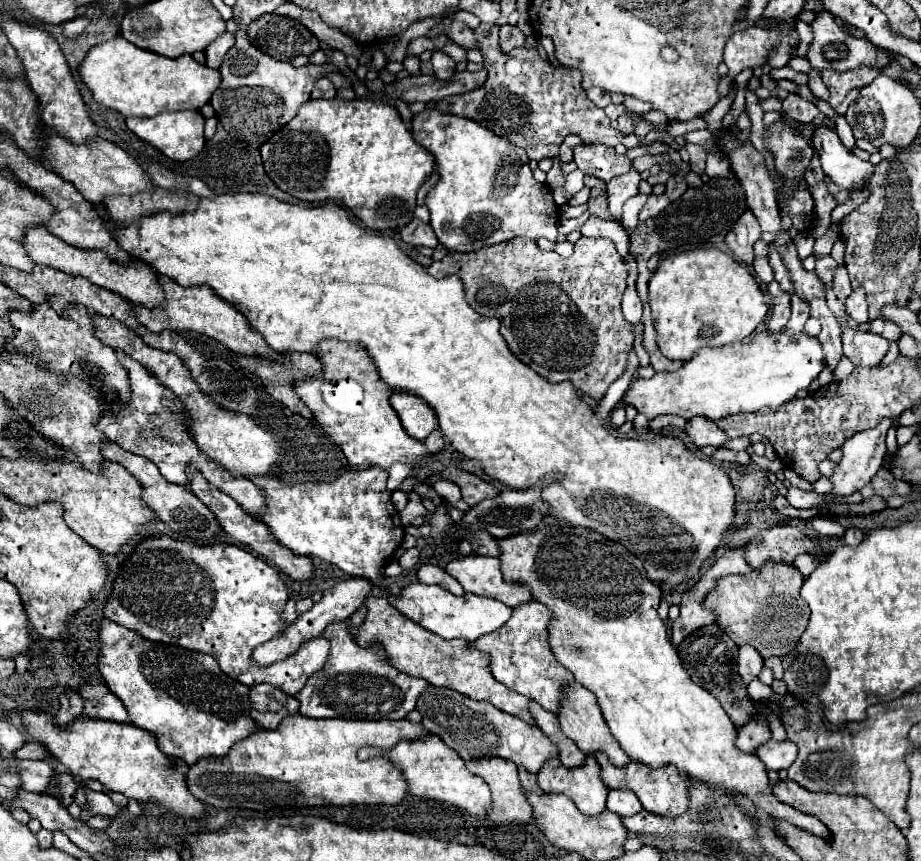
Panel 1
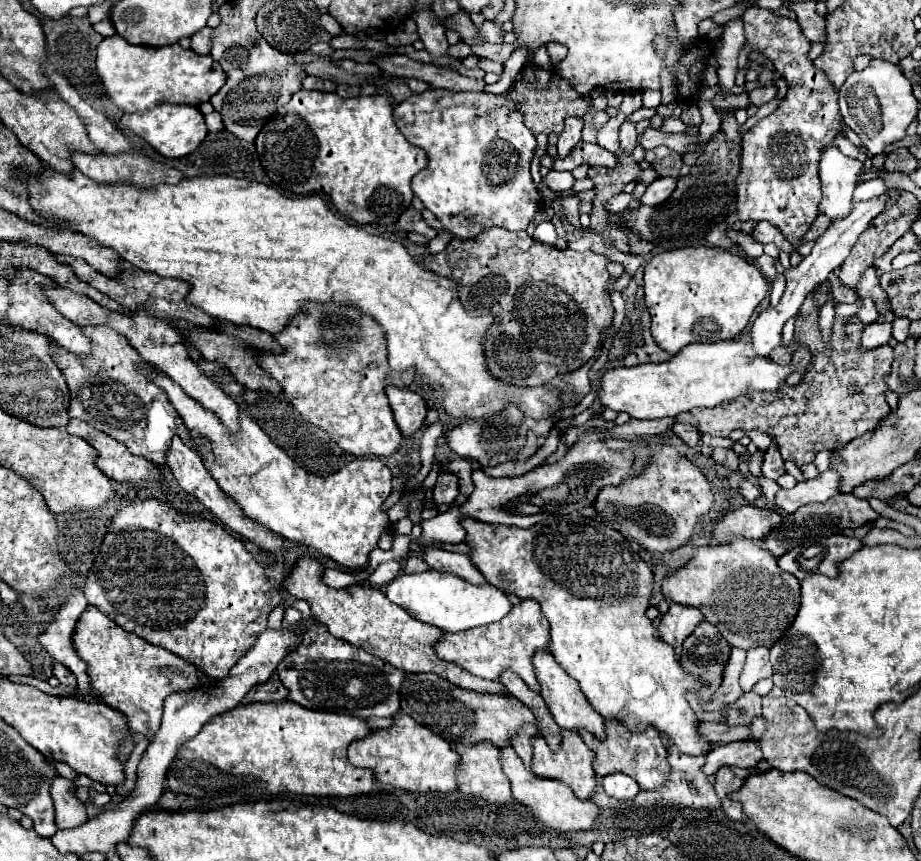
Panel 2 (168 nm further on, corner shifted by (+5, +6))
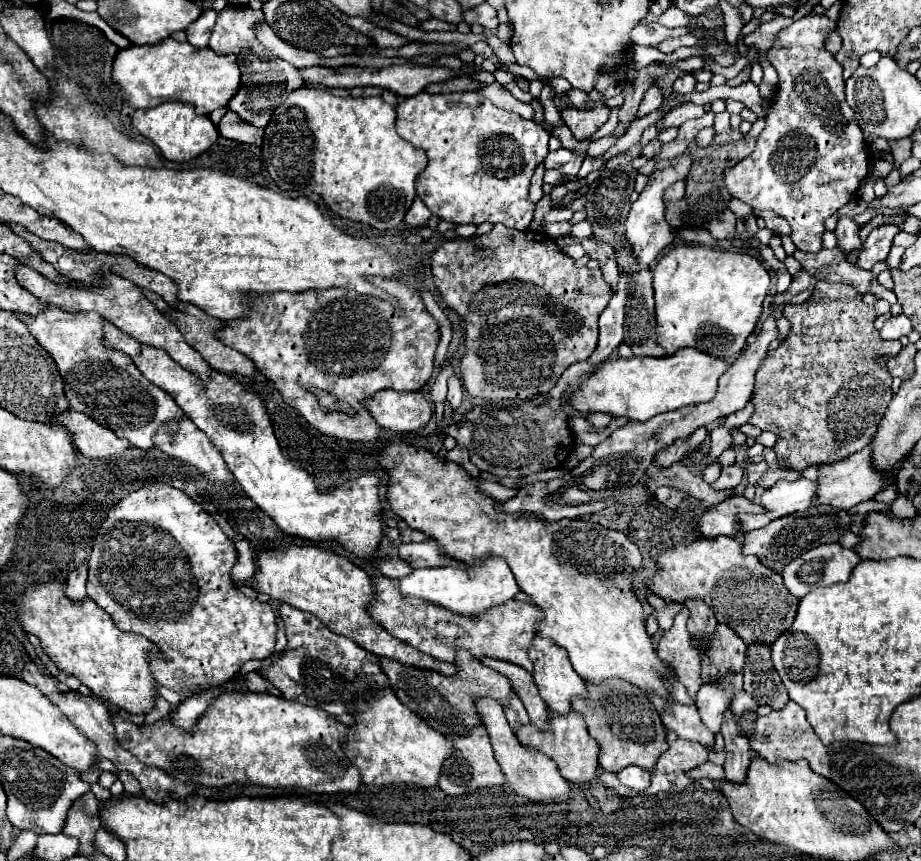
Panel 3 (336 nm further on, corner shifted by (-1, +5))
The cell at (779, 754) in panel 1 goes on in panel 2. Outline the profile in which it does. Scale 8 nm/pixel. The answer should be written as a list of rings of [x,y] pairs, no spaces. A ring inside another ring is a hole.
[[[732,742],[720,748],[714,748],[706,756],[706,764],[702,772],[706,776],[714,776],[722,766],[738,766],[738,768],[752,768],[762,758],[762,750],[758,742]]]

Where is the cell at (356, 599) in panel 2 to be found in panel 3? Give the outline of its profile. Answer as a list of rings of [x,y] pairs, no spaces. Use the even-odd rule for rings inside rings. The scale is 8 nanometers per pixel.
[[[294,545],[286,549],[264,551],[258,555],[258,571],[252,579],[252,587],[260,593],[268,593],[272,599],[284,601],[300,611],[316,615],[330,631],[352,639],[362,649],[378,657],[386,657],[410,667],[438,671],[448,677],[458,675],[456,665],[438,661],[434,657],[420,653],[414,647],[408,647],[404,641],[392,637],[378,621],[374,621],[372,615],[368,613],[370,601],[376,599],[372,579],[364,569],[360,569],[346,557],[340,557],[328,549],[314,545],[300,545],[300,547]]]

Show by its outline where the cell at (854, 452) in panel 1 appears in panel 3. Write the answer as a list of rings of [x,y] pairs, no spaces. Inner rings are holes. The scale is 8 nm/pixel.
[[[798,479],[798,481],[778,481],[774,487],[766,489],[762,493],[762,505],[766,509],[764,517],[744,517],[744,529],[752,531],[756,527],[764,527],[770,523],[770,519],[778,519],[802,509],[808,509],[818,491],[818,481],[810,479]]]

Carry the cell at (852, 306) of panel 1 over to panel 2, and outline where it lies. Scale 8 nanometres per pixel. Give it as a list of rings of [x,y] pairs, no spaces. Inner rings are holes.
[[[862,300],[862,308],[860,308],[860,312],[858,312],[858,318],[862,320],[862,324],[868,326],[868,324],[876,322],[878,316],[880,316],[880,310],[876,308],[876,302],[872,302],[872,300]]]

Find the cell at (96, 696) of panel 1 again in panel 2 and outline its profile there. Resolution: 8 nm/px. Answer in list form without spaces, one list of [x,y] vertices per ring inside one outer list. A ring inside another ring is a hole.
[[[72,588],[68,600],[58,606],[54,622],[38,636],[38,642],[54,660],[62,662],[78,678],[78,688],[82,692],[94,694],[94,690],[90,688],[90,678],[86,674],[86,664],[82,658],[78,658],[78,654],[74,652],[74,646],[72,646],[74,626],[86,606],[88,606],[88,602],[86,602],[82,590]]]

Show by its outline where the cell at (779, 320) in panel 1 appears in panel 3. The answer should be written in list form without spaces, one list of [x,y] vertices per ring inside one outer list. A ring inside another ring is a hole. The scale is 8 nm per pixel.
[[[776,257],[770,261],[770,269],[776,269],[776,291],[784,293],[792,281],[792,275],[788,273],[786,265],[782,261],[778,261]]]

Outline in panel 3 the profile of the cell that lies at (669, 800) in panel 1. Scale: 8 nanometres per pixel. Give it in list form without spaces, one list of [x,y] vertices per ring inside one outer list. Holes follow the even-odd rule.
[[[604,681],[604,685],[588,685],[588,689],[588,697],[572,699],[572,709],[584,717],[588,733],[600,745],[600,767],[618,773],[628,765],[636,765],[652,773],[658,757],[668,749],[668,743],[666,729],[650,697],[640,693],[640,689],[632,689],[632,685],[624,681]]]

